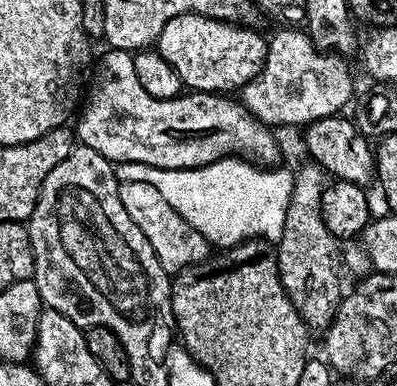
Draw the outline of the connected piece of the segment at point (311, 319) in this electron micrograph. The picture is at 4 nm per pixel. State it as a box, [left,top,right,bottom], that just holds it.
[277,160,345,332]

